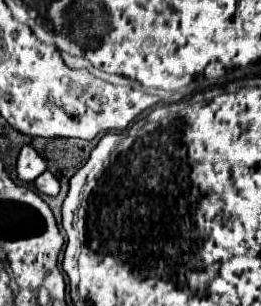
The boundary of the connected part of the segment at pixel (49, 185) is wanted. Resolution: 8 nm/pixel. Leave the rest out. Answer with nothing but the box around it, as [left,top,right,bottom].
[34,171,60,197]

